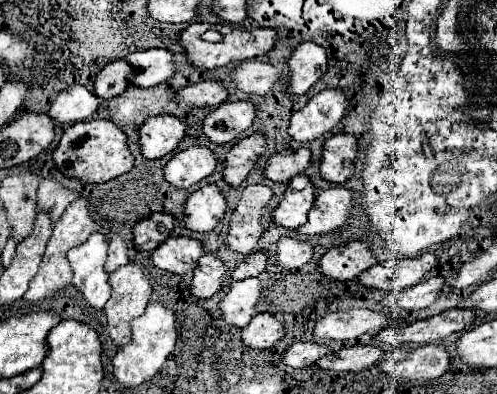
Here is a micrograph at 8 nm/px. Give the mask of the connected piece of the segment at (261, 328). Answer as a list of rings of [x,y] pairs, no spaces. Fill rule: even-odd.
[[[257,314],[251,322],[241,330],[241,342],[249,348],[271,348],[285,334],[285,326],[271,314]]]

